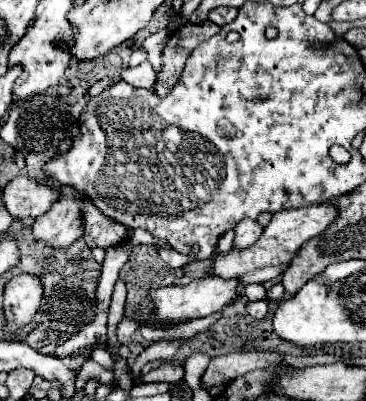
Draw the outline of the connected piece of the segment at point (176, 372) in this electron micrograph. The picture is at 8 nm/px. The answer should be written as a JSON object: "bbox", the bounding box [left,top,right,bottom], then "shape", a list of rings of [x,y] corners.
{"bbox":[141,362,184,383],"shape":[[[165,362],[161,367],[152,370],[141,377],[142,383],[150,382],[178,382],[184,379],[184,369],[182,366],[172,362]]]}

